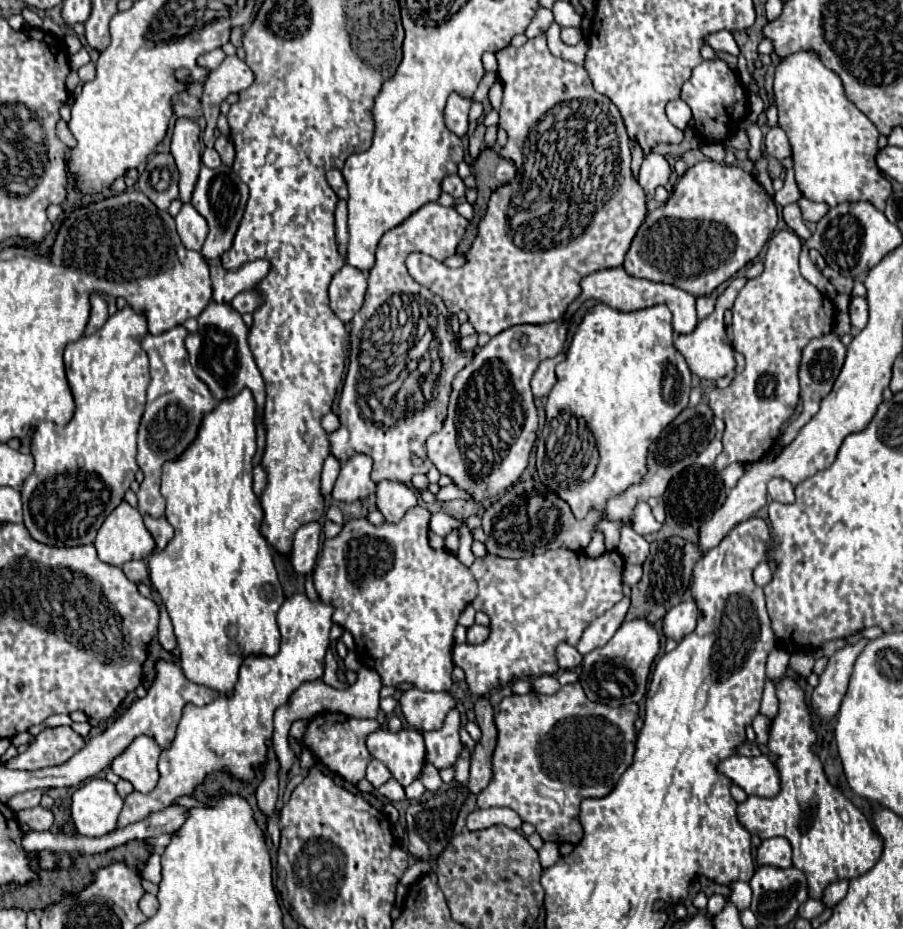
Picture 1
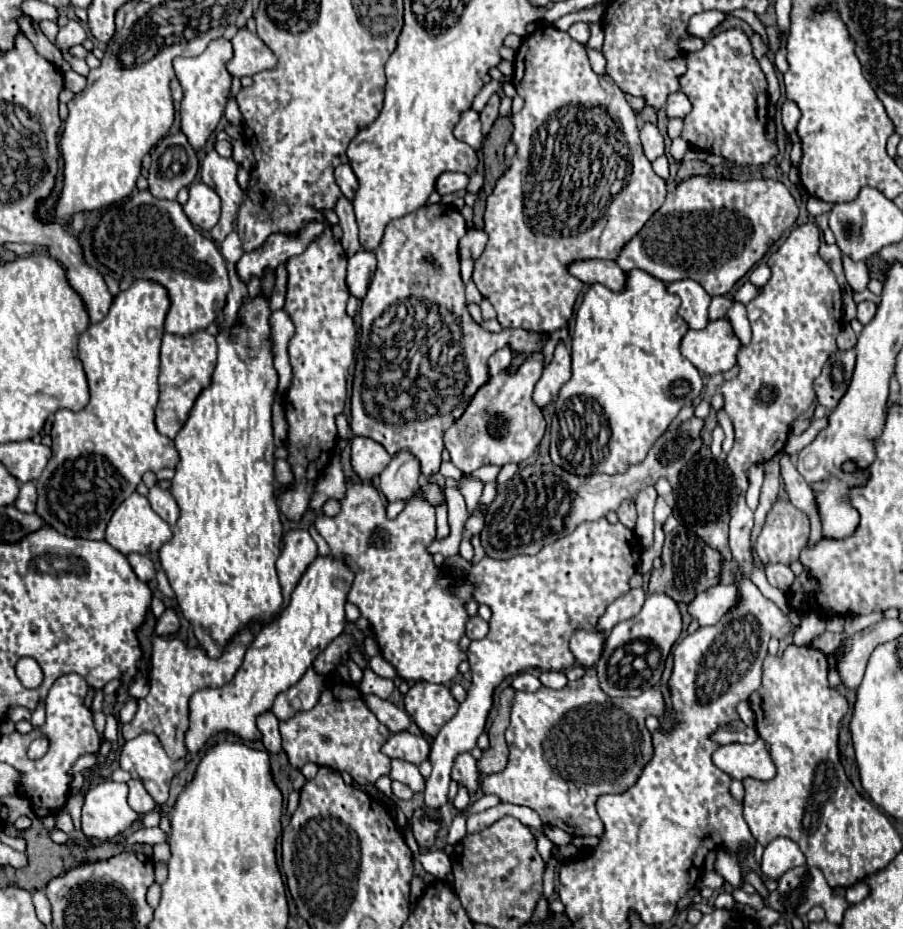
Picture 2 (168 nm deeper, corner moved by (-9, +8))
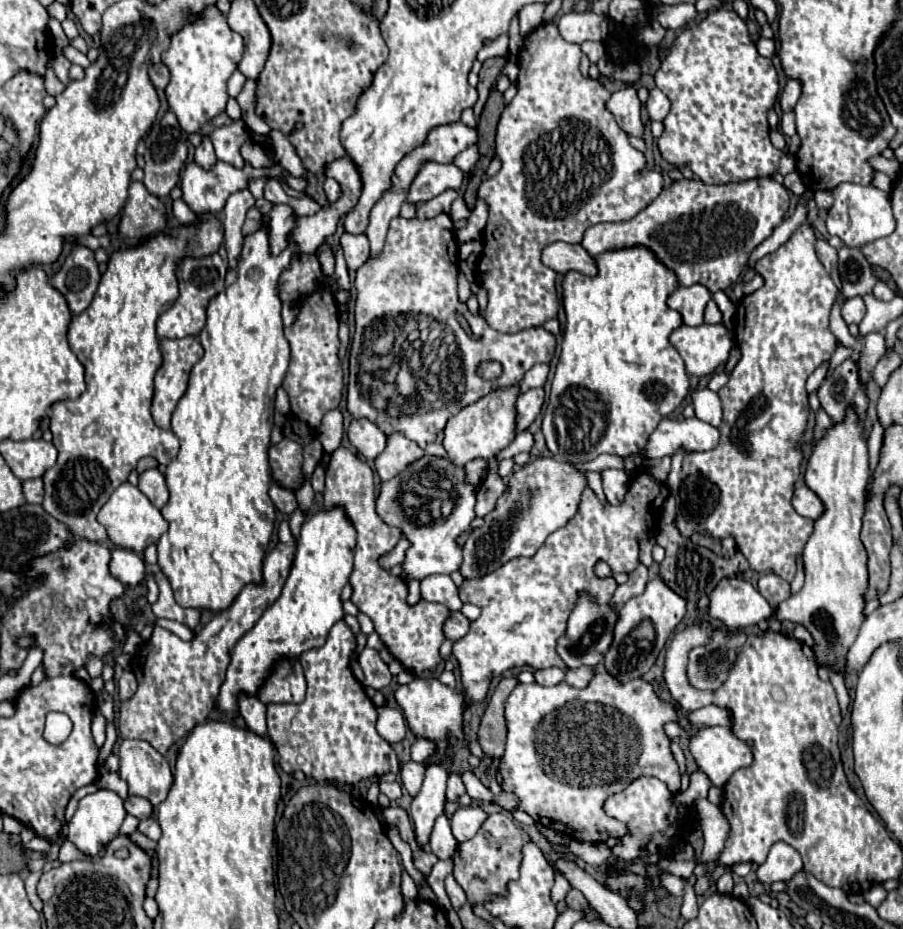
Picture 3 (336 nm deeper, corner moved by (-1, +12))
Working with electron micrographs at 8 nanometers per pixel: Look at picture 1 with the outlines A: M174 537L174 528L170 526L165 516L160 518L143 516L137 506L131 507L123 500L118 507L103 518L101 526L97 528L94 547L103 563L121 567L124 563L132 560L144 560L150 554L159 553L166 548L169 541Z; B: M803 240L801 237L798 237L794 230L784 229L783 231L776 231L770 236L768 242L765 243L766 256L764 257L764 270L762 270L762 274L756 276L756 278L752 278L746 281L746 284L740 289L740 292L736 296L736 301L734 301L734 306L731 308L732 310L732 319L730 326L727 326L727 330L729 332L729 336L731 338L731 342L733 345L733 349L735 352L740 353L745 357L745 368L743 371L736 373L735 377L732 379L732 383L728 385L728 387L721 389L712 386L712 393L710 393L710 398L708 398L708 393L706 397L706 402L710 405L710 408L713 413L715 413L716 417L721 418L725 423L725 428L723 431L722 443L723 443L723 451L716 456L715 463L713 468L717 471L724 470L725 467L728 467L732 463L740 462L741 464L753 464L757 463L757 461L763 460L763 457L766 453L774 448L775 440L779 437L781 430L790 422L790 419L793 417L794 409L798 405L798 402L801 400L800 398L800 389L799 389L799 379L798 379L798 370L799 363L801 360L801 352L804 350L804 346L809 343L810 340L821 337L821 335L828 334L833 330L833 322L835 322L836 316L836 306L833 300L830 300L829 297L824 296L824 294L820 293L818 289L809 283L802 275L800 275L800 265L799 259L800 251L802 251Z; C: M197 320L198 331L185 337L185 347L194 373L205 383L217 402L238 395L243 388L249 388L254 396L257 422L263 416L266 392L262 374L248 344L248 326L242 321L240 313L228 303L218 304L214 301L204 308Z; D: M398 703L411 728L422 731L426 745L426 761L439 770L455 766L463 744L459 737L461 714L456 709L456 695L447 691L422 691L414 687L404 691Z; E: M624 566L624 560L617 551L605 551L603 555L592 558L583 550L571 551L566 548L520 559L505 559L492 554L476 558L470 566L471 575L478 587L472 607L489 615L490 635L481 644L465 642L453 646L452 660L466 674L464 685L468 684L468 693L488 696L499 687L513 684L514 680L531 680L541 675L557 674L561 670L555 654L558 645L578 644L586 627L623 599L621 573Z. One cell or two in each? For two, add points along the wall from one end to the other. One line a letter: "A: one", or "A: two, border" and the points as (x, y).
A: two, border (143, 516), (143, 525), (154, 541), (153, 552)
B: one
C: one
D: two, border (455, 708), (452, 708), (445, 715), (442, 724), (438, 728), (422, 731)
E: one

